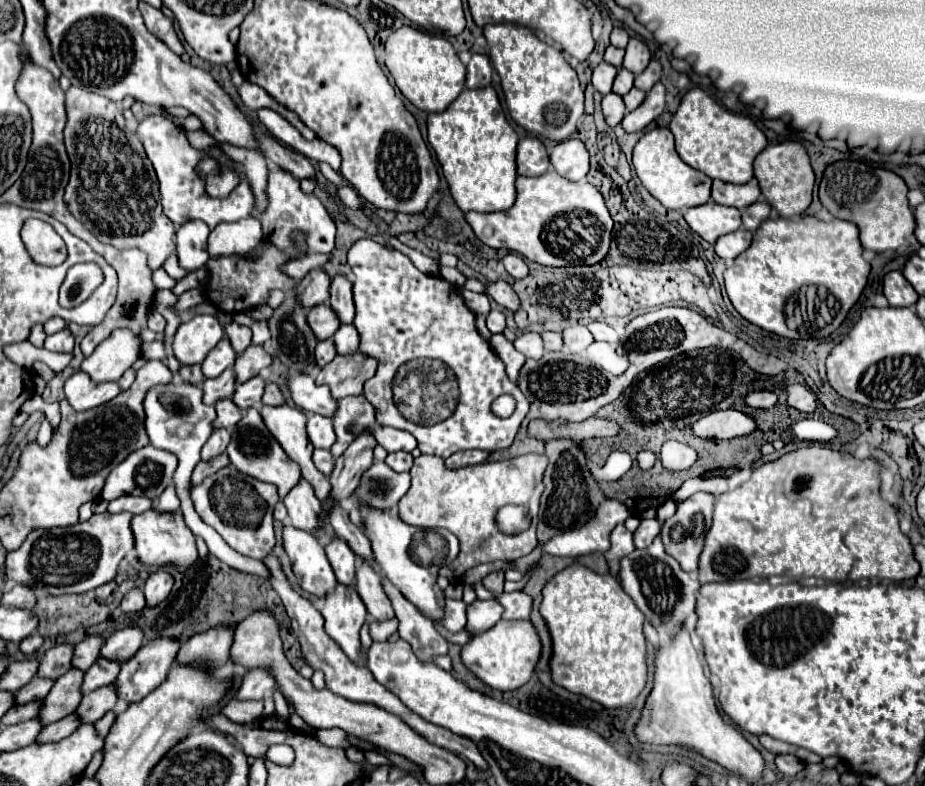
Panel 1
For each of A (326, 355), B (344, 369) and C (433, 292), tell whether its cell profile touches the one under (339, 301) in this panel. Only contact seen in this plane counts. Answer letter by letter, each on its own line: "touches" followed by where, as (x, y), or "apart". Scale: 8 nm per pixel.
A: apart
B: apart
C: touches (353, 301)

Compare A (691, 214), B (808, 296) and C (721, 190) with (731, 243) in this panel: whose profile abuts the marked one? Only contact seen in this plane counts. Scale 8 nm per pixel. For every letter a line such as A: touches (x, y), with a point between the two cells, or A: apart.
A: touches (727, 233)
B: touches (744, 249)
C: apart

